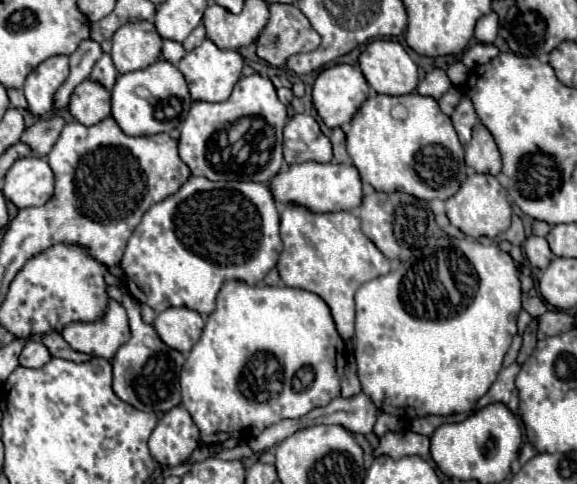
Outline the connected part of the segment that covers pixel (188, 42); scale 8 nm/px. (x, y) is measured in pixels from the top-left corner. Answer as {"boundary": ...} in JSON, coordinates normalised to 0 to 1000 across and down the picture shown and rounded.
{"boundary":[[[347,50],[347,54],[315,87],[315,95],[319,95],[322,107],[329,107],[329,103],[336,103],[340,95],[347,95],[347,91],[354,87],[354,79],[357,79],[357,62],[354,62],[354,54]]]}

